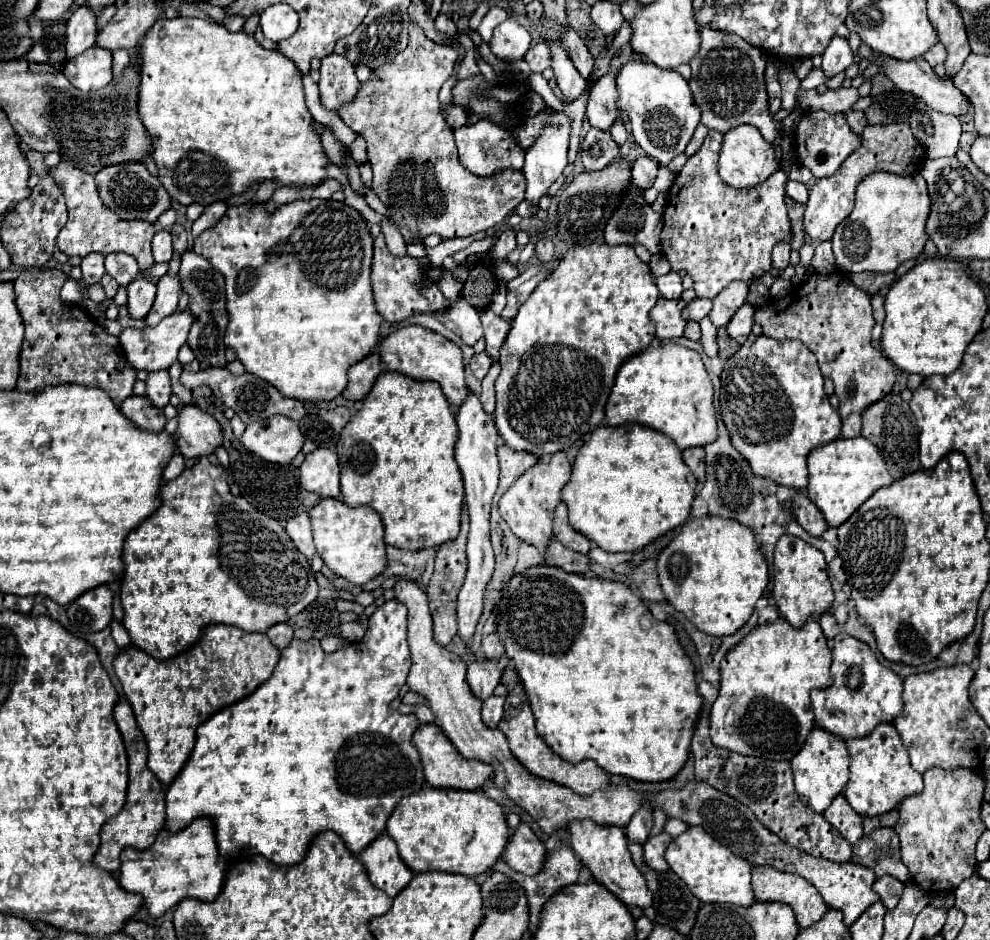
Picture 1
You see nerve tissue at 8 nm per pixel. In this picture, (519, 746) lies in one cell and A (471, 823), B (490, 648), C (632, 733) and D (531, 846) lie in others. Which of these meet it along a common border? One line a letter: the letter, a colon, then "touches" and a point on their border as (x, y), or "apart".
A: apart
B: apart
C: touches (550, 746)
D: apart

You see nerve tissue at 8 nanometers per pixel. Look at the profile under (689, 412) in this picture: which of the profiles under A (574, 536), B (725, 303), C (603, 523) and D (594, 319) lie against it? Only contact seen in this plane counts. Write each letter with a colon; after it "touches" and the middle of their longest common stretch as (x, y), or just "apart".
A: apart
B: apart
C: touches (650, 428)
D: touches (615, 378)

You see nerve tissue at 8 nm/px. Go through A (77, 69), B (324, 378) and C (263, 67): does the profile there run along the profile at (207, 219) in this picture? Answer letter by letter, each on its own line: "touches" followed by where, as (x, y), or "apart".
A: apart
B: touches (214, 225)
C: touches (214, 203)

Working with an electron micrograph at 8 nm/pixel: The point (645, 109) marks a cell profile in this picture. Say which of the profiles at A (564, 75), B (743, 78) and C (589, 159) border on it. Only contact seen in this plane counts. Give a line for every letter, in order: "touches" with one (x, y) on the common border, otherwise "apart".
A: apart
B: touches (694, 101)
C: apart

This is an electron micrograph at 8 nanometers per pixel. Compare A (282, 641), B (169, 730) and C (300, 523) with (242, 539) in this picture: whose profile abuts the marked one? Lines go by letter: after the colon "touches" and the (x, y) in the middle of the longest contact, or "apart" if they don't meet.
A: touches (275, 624)
B: touches (197, 640)
C: touches (294, 543)

